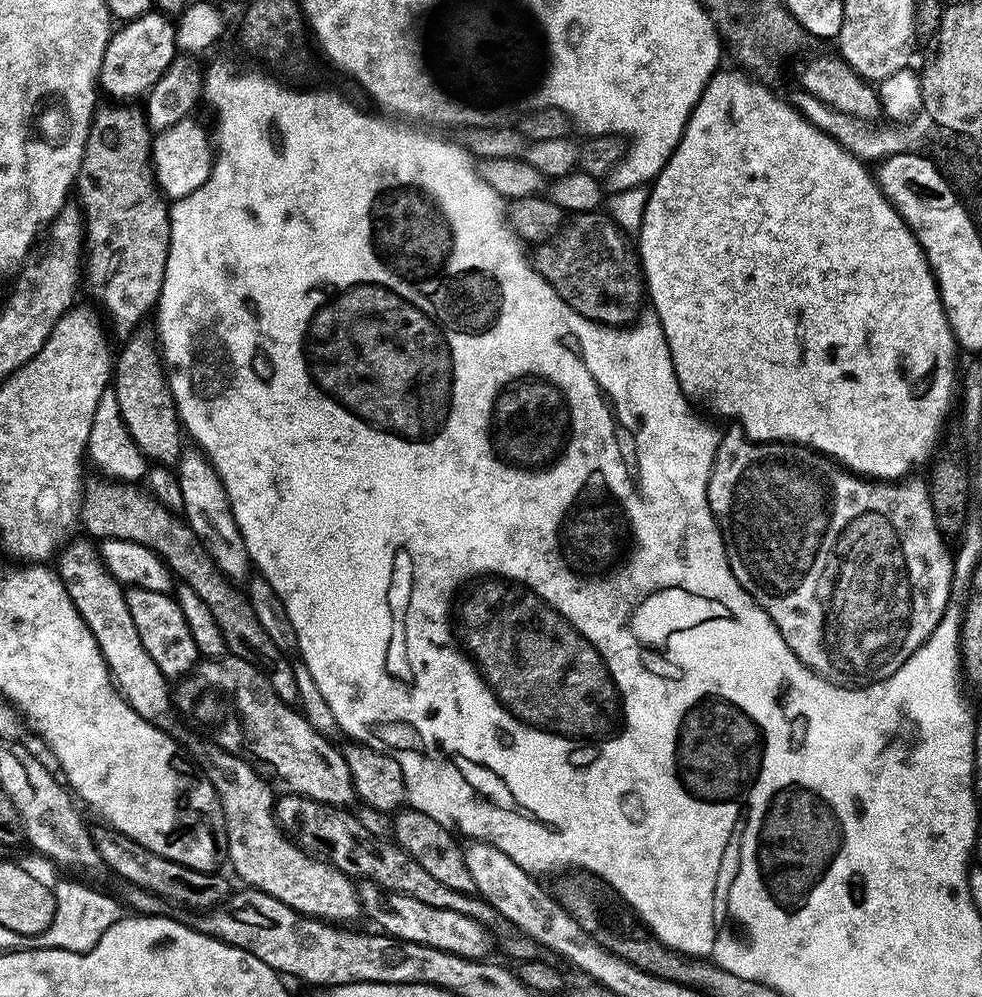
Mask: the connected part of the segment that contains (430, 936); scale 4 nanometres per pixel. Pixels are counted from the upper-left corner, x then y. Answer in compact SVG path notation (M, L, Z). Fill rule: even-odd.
M364 880L359 885L360 902L365 917L369 916L377 924L383 935L393 940L405 940L422 946L430 946L434 950L442 950L450 954L458 954L467 960L487 961L492 952L493 934L487 927L472 921L469 917L456 914L451 910L435 909L418 902L416 898L395 895L384 891L373 881Z

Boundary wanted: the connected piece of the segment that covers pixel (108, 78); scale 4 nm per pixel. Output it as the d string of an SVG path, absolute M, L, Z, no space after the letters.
M151 11L115 31L107 46L100 71L101 89L118 102L143 99L170 68L179 55L179 31L171 17Z

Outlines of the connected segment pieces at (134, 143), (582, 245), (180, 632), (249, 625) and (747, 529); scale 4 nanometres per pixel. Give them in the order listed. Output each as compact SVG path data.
M130 104L110 105L99 107L92 120L91 134L83 158L83 173L76 187L77 195L81 196L78 204L84 213L86 229L86 263L82 269L82 280L86 292L88 288L89 294L104 307L103 315L110 321L111 331L116 331L121 338L127 338L143 325L140 323L151 312L153 315L157 311L170 258L172 213L155 175L149 172L153 161L154 133L145 111Z
M596 212L573 215L570 222L565 223L552 239L535 249L534 267L542 274L542 278L546 278L549 287L557 292L562 302L582 314L582 318L603 324L606 328L623 330L635 324L642 315L640 307L646 304L646 281L637 253L633 245L632 248L628 245L629 237L624 229L619 228L616 221L607 215L600 215Z
M145 588L131 589L127 597L134 626L138 626L138 638L142 638L142 646L146 646L146 651L150 658L154 658L158 670L162 670L162 674L172 682L187 676L201 663L202 657L198 645L194 643L194 634L190 634L190 626L186 626L186 614L182 614L179 599Z
M100 480L97 484L87 485L80 510L82 528L89 532L85 533L96 542L125 540L151 548L168 565L173 577L183 587L194 590L194 594L206 602L210 614L214 614L214 622L218 622L218 630L222 630L225 649L257 668L268 679L270 686L274 686L282 702L299 705L299 688L294 678L292 660L282 650L278 650L278 646L274 646L270 634L262 630L262 622L258 622L258 614L254 614L247 595L241 589L239 592L236 589L239 587L221 574L194 530L179 515L160 504L150 491L143 487L135 488L132 482L112 483L116 484Z
M738 426L729 427L728 433L723 433L720 449L716 455L716 461L712 467L710 474L710 486L708 487L708 501L712 507L712 512L716 515L716 525L720 528L720 533L724 539L726 546L726 554L730 566L734 570L734 578L738 578L738 582L746 591L754 598L754 602L758 602L758 606L762 606L762 610L766 610L766 614L770 614L770 618L774 622L774 626L778 626L778 630L782 634L782 638L790 646L790 650L794 650L794 654L802 661L812 672L818 673L822 678L826 678L831 684L837 684L840 688L869 688L875 684L886 682L890 678L894 678L894 674L898 674L898 670L902 670L902 666L906 666L906 662L910 662L910 658L914 658L914 654L918 654L918 650L928 639L934 634L934 630L938 630L938 626L942 622L942 618L946 614L946 610L953 603L952 588L956 584L956 561L954 552L948 549L949 541L942 534L942 530L938 526L938 518L934 514L934 506L932 505L932 493L929 485L924 484L917 478L908 478L899 486L893 486L888 482L873 482L867 478L861 478L847 470L841 465L809 450L801 448L795 444L758 444L752 441Z

